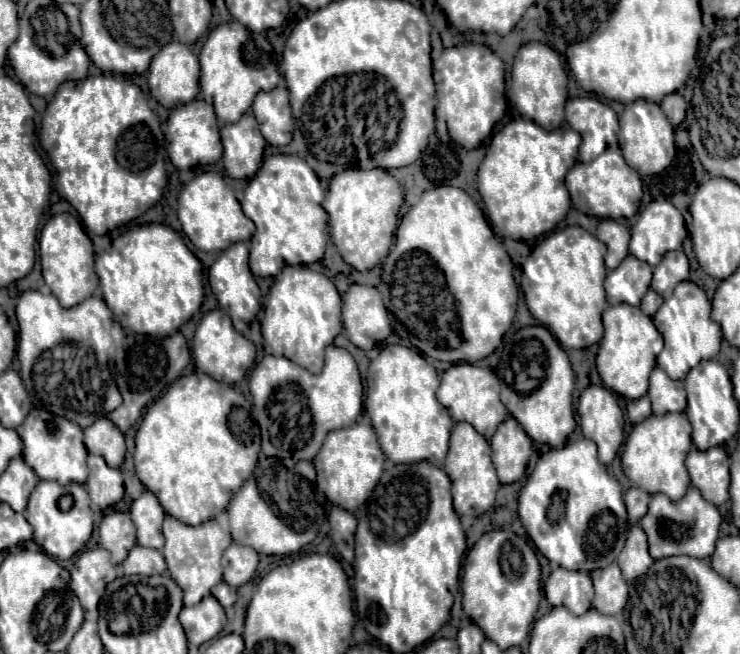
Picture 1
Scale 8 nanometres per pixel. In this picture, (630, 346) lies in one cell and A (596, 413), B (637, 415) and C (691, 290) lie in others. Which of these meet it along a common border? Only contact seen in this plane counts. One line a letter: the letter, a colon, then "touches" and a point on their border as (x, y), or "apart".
A: touches (611, 390)
B: touches (635, 399)
C: touches (654, 340)

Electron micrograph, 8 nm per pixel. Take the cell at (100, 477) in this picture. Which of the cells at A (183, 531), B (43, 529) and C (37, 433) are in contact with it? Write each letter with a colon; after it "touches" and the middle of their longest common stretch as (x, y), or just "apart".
A: apart
B: touches (88, 495)
C: touches (87, 468)

